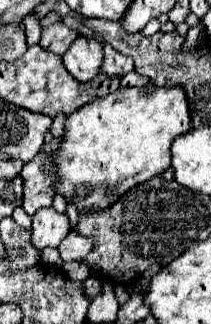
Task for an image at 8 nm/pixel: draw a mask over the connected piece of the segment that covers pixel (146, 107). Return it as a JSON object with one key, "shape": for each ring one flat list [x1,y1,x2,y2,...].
{"shape":[[147,85,145,89,127,87,117,89,111,95,99,97,93,103,71,113,65,123,61,145,55,151,55,195,63,195,67,203,73,203,79,213,105,211,121,195,125,195,135,185,145,183,147,179,161,175,171,165,171,143,175,137,191,129,187,97,181,87,155,87]]}

